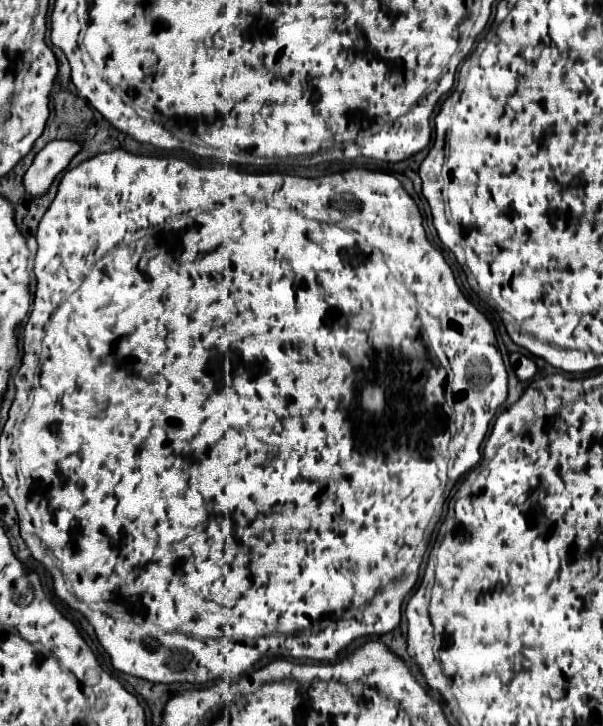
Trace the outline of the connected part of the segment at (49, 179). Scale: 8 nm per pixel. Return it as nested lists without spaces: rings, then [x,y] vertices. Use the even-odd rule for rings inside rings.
[[[55,140],[49,142],[33,160],[27,174],[23,176],[23,188],[31,198],[41,198],[51,188],[59,172],[63,172],[71,158],[79,152],[79,144]]]

